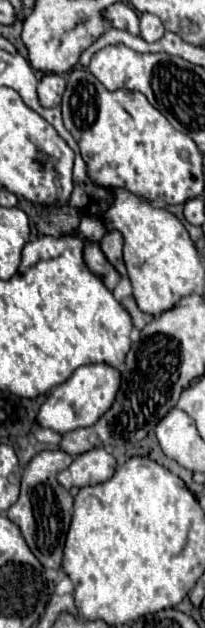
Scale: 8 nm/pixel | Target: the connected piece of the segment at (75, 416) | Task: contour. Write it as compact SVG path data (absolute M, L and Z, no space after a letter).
M110 364L80 366L64 384L56 386L50 392L48 400L42 404L38 412L38 424L42 428L50 428L60 434L84 426L94 426L100 420L100 416L104 416L112 408L118 388L120 388L120 372Z

